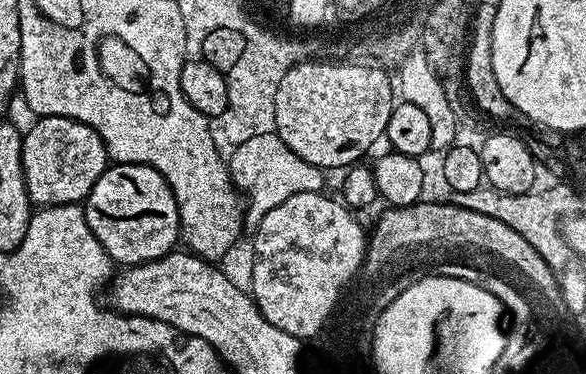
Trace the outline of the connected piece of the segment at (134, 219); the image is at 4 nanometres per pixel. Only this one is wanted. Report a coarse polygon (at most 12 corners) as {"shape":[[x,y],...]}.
{"shape":[[113,163],[84,199],[114,264],[178,246],[173,188],[153,167]]}

